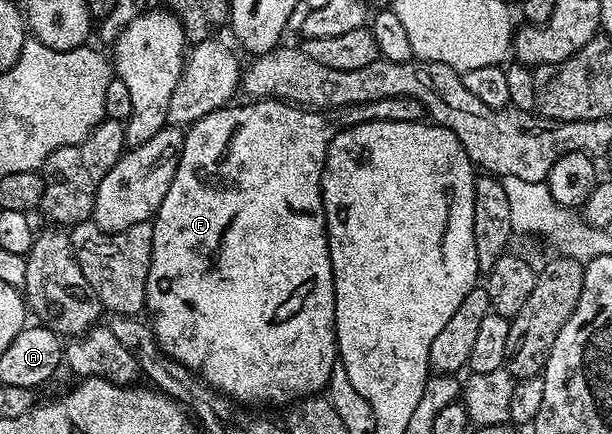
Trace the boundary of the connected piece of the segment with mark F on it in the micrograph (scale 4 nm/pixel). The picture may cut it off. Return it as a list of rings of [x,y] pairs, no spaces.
[[[252,99],[249,105],[229,104],[223,109],[216,109],[210,115],[198,119],[184,133],[184,144],[180,146],[180,162],[174,171],[174,179],[170,183],[170,191],[166,191],[166,199],[158,207],[156,216],[151,222],[152,226],[152,254],[150,255],[150,271],[146,275],[146,306],[147,316],[150,318],[152,332],[156,334],[156,341],[160,349],[167,357],[172,357],[178,363],[182,363],[197,377],[201,377],[207,385],[214,386],[225,397],[231,397],[233,401],[244,407],[256,407],[252,405],[281,405],[287,407],[293,401],[299,401],[302,397],[311,397],[327,390],[331,371],[338,364],[338,350],[336,348],[336,292],[334,291],[334,275],[330,263],[330,251],[328,250],[328,228],[324,225],[324,167],[328,164],[328,149],[332,141],[345,128],[346,121],[332,111],[317,111],[311,107],[301,107],[295,103],[289,103],[283,99]]]

